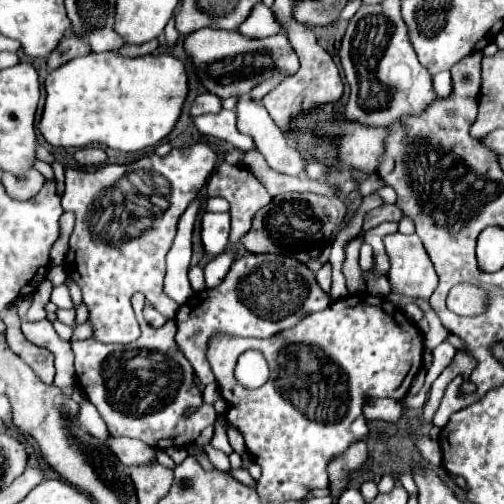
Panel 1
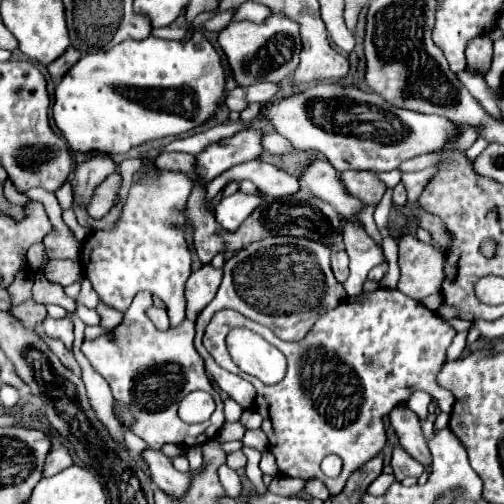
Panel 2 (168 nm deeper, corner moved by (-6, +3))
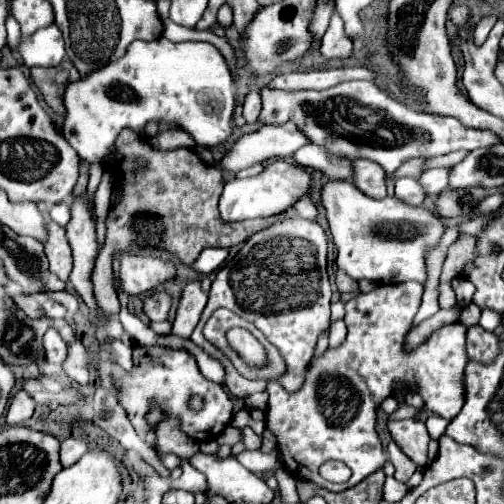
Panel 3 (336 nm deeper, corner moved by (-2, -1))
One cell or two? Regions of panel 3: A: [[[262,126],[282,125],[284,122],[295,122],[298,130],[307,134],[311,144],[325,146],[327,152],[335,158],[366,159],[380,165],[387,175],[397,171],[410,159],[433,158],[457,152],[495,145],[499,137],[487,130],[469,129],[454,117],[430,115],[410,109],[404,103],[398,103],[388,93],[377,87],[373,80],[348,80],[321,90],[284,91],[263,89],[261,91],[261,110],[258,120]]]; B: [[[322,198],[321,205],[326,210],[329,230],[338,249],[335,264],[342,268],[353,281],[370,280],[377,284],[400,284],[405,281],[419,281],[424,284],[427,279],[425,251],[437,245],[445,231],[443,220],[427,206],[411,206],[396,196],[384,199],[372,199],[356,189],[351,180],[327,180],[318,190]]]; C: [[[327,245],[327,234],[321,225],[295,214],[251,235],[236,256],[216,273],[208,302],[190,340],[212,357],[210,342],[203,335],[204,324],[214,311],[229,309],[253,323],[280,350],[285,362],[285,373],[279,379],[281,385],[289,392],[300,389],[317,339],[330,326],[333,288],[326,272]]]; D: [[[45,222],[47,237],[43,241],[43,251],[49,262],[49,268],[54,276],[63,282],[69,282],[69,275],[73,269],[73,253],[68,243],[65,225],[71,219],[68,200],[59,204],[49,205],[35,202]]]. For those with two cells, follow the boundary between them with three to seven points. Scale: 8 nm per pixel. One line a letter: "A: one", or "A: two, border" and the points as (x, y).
A: one
B: one
C: one
D: two, border (50, 205), (49, 216), (64, 228)

